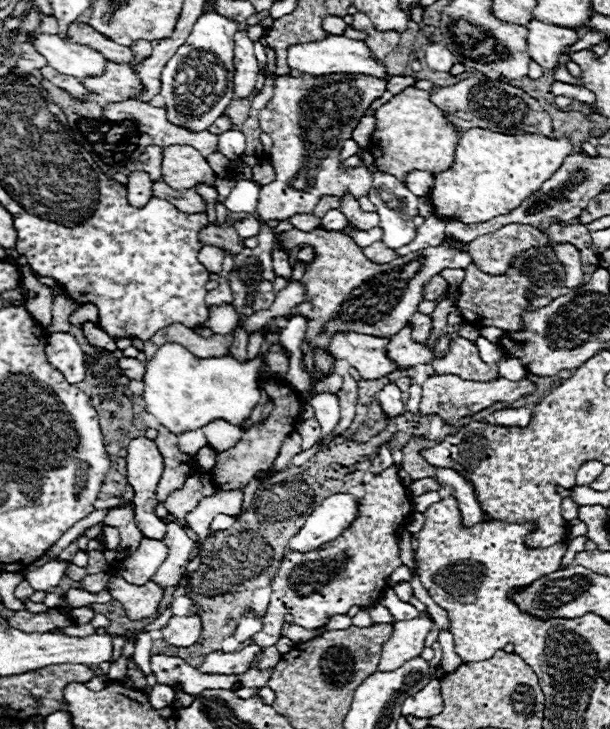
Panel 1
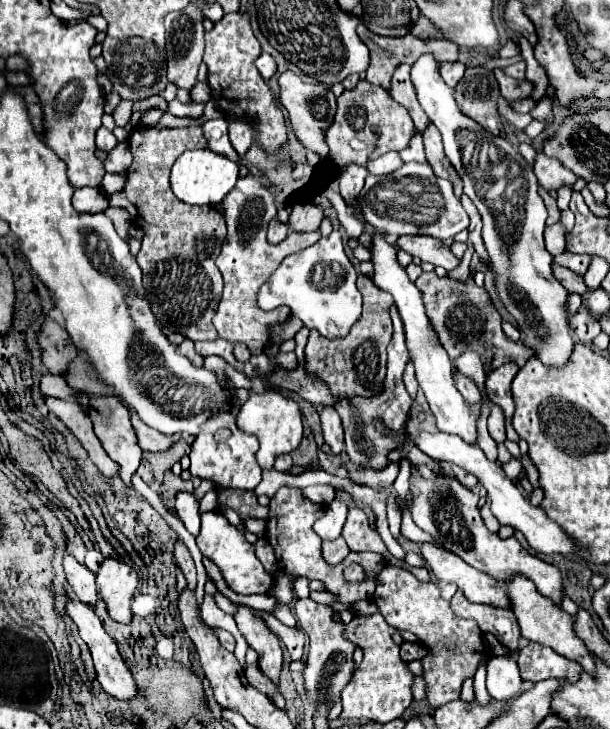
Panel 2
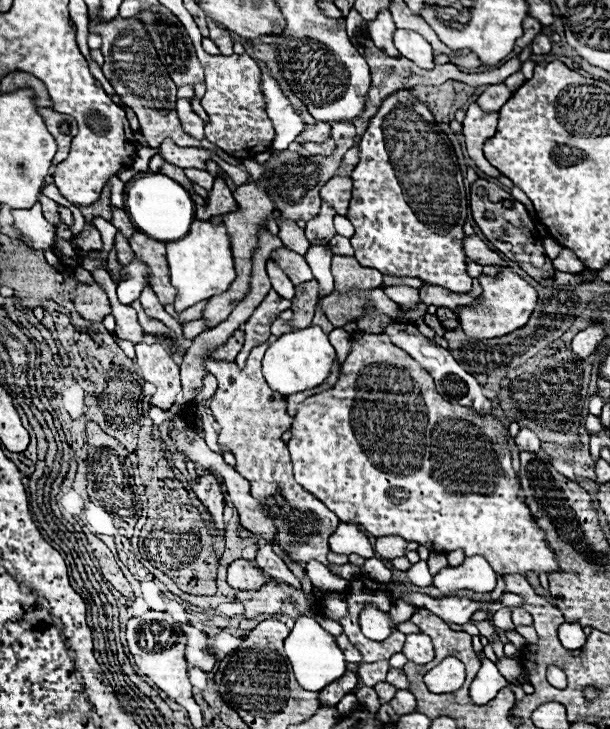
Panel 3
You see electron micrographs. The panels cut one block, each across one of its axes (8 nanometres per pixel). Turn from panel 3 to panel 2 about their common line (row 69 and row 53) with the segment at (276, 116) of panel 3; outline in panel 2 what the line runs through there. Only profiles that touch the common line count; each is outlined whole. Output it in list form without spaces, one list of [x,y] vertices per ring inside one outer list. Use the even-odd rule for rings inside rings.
[[[262,52],[262,54],[258,56],[258,60],[256,60],[256,68],[258,68],[258,72],[262,74],[262,78],[268,80],[268,78],[276,72],[276,62],[274,62],[274,58],[272,58],[270,54]]]

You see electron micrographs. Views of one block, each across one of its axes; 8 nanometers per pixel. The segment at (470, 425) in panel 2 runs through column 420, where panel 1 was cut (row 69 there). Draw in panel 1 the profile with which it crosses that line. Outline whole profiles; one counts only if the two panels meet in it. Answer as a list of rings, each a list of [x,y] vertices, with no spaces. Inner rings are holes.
[[[330,36],[322,42],[314,44],[298,44],[290,48],[290,68],[308,76],[322,74],[368,74],[376,78],[384,78],[388,68],[370,54],[370,48],[362,40],[352,40],[346,36]]]

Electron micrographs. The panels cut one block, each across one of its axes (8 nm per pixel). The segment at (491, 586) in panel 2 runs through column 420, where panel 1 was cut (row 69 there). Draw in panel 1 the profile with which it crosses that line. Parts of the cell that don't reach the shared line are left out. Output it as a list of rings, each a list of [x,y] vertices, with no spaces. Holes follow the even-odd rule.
[[[532,20],[528,26],[530,32],[530,56],[534,62],[538,62],[544,70],[554,70],[560,64],[560,56],[568,54],[566,48],[574,46],[578,42],[578,32],[560,28],[554,24],[544,24],[538,20]]]

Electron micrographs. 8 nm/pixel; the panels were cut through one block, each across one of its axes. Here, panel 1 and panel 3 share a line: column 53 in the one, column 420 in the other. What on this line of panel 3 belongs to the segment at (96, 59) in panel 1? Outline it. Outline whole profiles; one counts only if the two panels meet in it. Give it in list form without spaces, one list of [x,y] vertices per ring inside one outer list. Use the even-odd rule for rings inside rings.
[[[398,28],[394,32],[394,44],[398,48],[398,52],[416,62],[420,68],[434,68],[434,52],[432,52],[432,46],[418,34],[418,32],[412,32],[412,30],[402,30]]]

